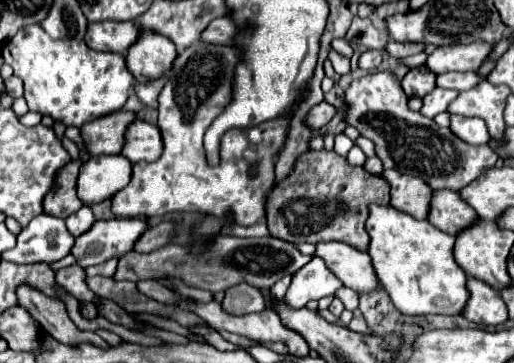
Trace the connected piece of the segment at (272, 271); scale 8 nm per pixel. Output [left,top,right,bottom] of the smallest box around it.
[113,235,311,291]

